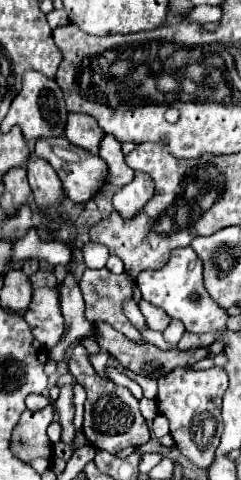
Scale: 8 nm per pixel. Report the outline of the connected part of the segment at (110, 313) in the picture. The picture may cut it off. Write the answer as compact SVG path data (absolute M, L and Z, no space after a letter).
M86 269L81 281L84 281L84 315L88 321L92 321L92 323L106 322L115 330L124 333L128 339L142 341L138 329L122 313L122 299L132 297L132 285L134 285L124 273L114 275L108 269Z

